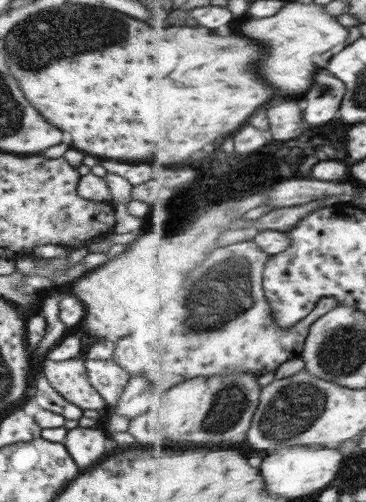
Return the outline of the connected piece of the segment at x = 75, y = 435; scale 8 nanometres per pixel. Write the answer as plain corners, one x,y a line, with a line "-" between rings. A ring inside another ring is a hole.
78,426
68,430
63,443
71,458
83,472
83,468
91,468
105,456
105,452
107,452
105,440
107,438
110,438
109,433
100,429

